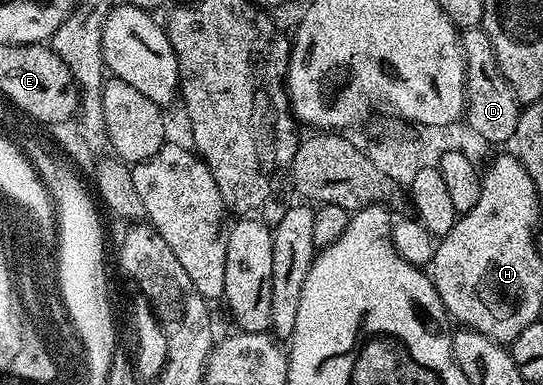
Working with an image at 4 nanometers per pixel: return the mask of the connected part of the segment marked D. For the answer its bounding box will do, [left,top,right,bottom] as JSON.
[459,26,521,144]

